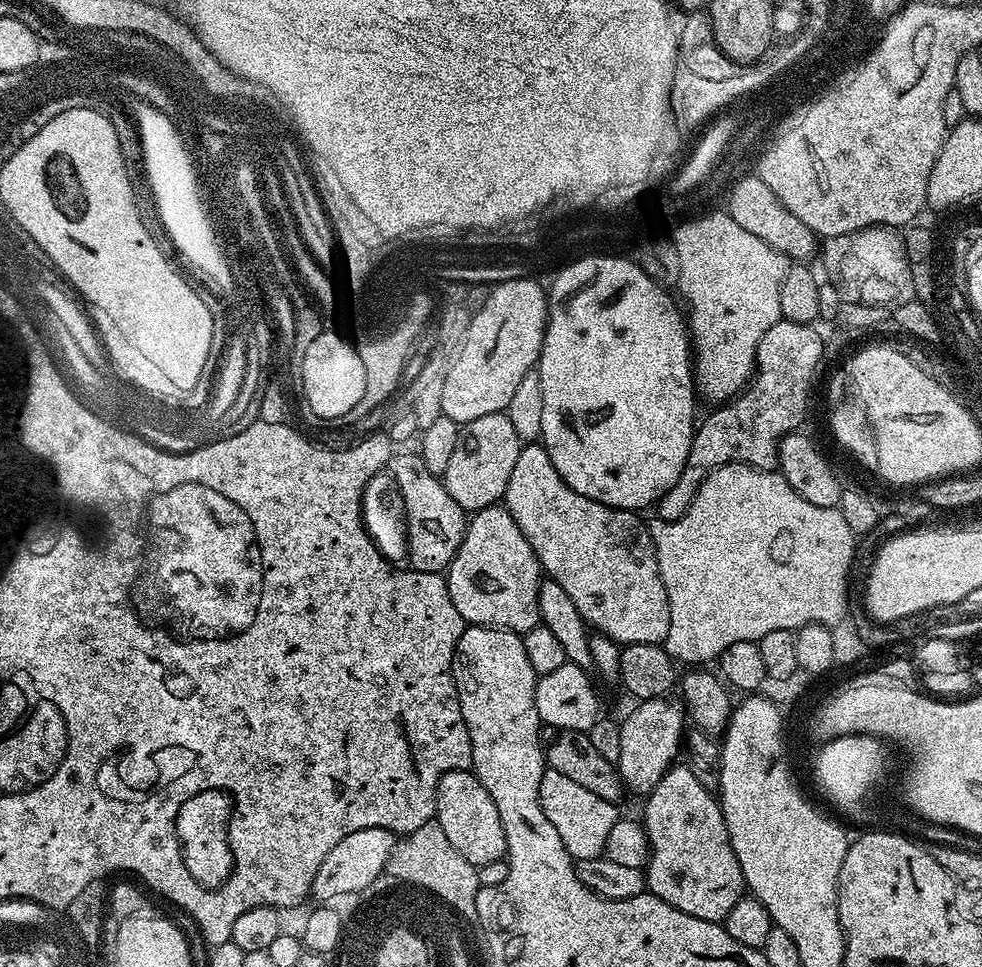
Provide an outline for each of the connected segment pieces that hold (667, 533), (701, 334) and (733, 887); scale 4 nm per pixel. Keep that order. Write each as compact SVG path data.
M723 464L714 468L705 476L700 489L690 502L690 510L682 518L671 522L656 522L650 528L652 541L656 547L658 570L662 582L666 586L666 598L670 602L670 634L666 634L662 647L671 654L673 660L684 666L704 666L707 660L715 661L726 650L726 646L734 646L734 642L754 640L759 642L773 630L799 630L808 624L836 626L840 619L845 619L848 589L848 571L852 568L852 551L858 543L857 537L846 526L846 518L842 518L839 507L823 508L814 506L814 502L806 502L790 482L779 472L764 472L760 468L751 468L749 464Z
M724 210L712 212L709 216L697 215L691 225L680 229L679 244L681 259L684 260L684 291L688 292L688 295L683 299L683 303L686 308L687 306L689 308L686 312L686 323L690 329L690 339L694 353L694 388L703 399L705 396L706 399L713 400L711 402L713 405L719 406L739 396L748 387L756 370L758 342L762 342L762 334L766 334L766 330L770 330L770 326L774 326L774 322L778 322L782 318L778 306L778 290L782 290L782 278L786 278L786 270L790 266L790 261L787 256L783 256L778 250L766 246L766 242L762 242L762 238L754 238L754 234L742 230L742 226L738 226L738 222L734 222L734 218L730 218L727 211Z
M683 766L669 767L664 777L658 782L658 786L654 786L654 790L648 793L644 804L644 816L642 815L642 823L646 834L648 835L648 862L646 865L646 888L652 895L662 898L662 902L666 902L670 906L674 906L678 910L682 910L686 914L694 914L694 918L702 918L703 920L715 920L722 922L726 918L726 914L730 914L730 909L734 907L734 902L738 902L741 896L745 895L746 885L742 878L742 870L738 866L738 858L734 858L734 850L730 846L730 838L726 830L726 822L724 815L720 809L720 801L706 786L702 786L702 782L698 782L698 778L694 778L691 767Z

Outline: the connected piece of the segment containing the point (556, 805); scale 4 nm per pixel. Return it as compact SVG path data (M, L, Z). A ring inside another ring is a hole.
M545 767L540 787L540 805L562 837L562 846L572 855L573 861L594 860L603 857L606 837L618 819L617 805L610 800L598 798L598 794L590 794L578 782L558 774L558 770Z

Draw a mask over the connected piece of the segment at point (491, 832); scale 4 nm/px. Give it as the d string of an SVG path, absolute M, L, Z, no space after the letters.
M455 768L440 777L436 787L435 823L442 826L446 838L450 838L450 846L466 858L466 862L475 864L477 868L487 863L505 859L508 847L506 834L502 830L502 818L498 814L498 806L494 806L494 798L486 794L486 786L476 773L471 770Z

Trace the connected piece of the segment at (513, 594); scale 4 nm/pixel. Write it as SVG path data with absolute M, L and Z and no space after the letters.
M491 504L489 508L475 513L468 521L468 529L464 531L462 546L458 546L458 554L448 563L446 579L450 590L450 602L454 602L454 610L464 620L465 625L478 628L504 628L507 632L525 633L540 623L538 598L542 569L540 559L534 554L530 542L526 542L526 534L518 530L518 522L508 513L508 509L500 504Z

